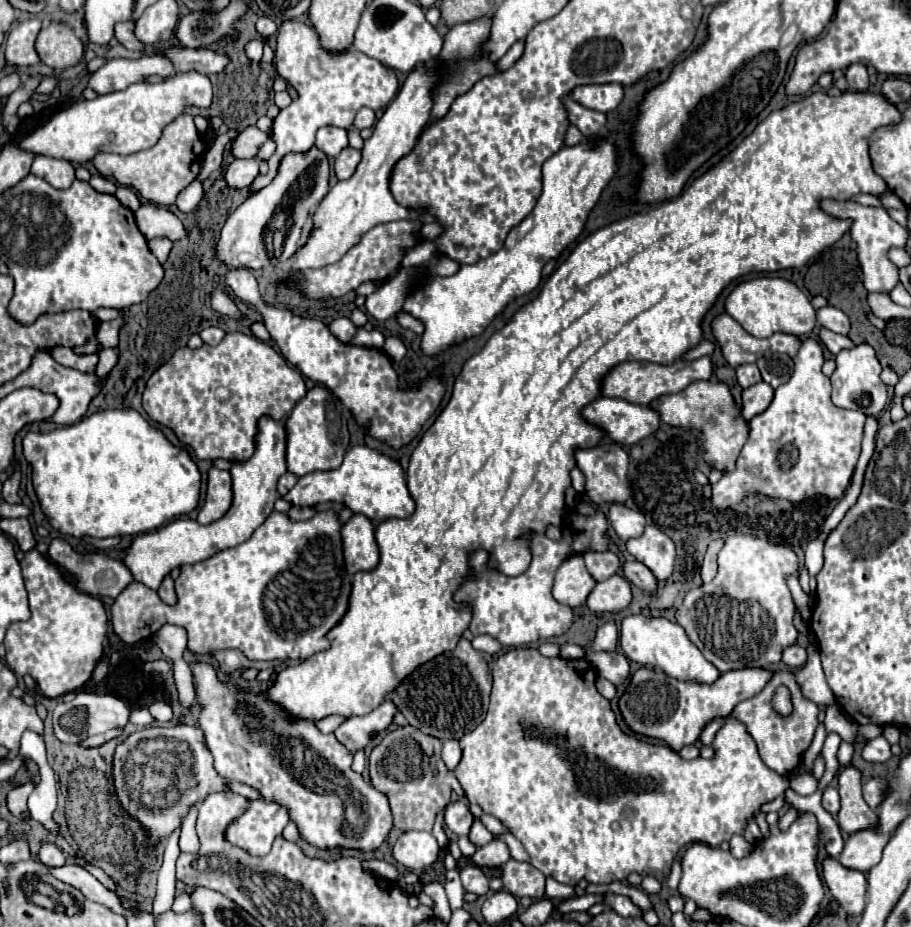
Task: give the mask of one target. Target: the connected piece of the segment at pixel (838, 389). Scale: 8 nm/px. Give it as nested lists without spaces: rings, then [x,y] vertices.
[[[857,344],[853,348],[841,350],[837,356],[837,368],[831,376],[833,384],[833,404],[839,408],[859,410],[865,416],[877,416],[887,404],[887,388],[881,382],[881,364],[875,356],[875,350],[869,344]]]

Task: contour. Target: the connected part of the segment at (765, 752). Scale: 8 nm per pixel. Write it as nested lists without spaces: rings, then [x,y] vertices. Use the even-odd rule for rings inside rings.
[[[778,670],[773,675],[773,678],[767,683],[767,686],[763,689],[763,692],[759,696],[755,696],[755,702],[739,702],[733,712],[729,714],[729,718],[733,720],[739,720],[741,724],[745,724],[749,736],[755,740],[757,744],[757,750],[759,750],[759,756],[761,760],[777,774],[781,776],[791,776],[799,764],[803,762],[803,754],[807,752],[811,740],[813,740],[813,734],[815,734],[815,728],[819,724],[817,720],[817,704],[803,698],[799,685],[795,682],[795,678],[792,672]],[[779,686],[787,686],[789,692],[791,692],[791,702],[793,702],[793,712],[789,716],[781,716],[775,708],[773,708],[773,696],[775,696],[775,690]]]

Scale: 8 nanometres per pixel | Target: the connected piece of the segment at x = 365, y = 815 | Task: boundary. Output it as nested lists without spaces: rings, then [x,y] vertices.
[[[197,662],[193,668],[197,682],[197,696],[203,706],[199,726],[205,732],[207,748],[215,758],[215,770],[229,780],[239,780],[257,788],[263,800],[277,800],[291,810],[291,820],[299,826],[299,834],[317,848],[361,848],[375,850],[383,844],[391,830],[391,810],[385,794],[377,792],[361,774],[351,770],[353,756],[337,742],[337,738],[323,736],[313,722],[287,722],[285,712],[269,702],[263,694],[241,692],[231,684],[223,684],[209,664]]]

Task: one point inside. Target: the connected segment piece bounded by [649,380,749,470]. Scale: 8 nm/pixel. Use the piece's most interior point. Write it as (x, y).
(708, 406)

